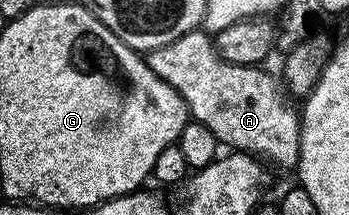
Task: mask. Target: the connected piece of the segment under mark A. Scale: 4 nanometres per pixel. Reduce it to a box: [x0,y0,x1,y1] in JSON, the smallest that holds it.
[145,30,301,169]

